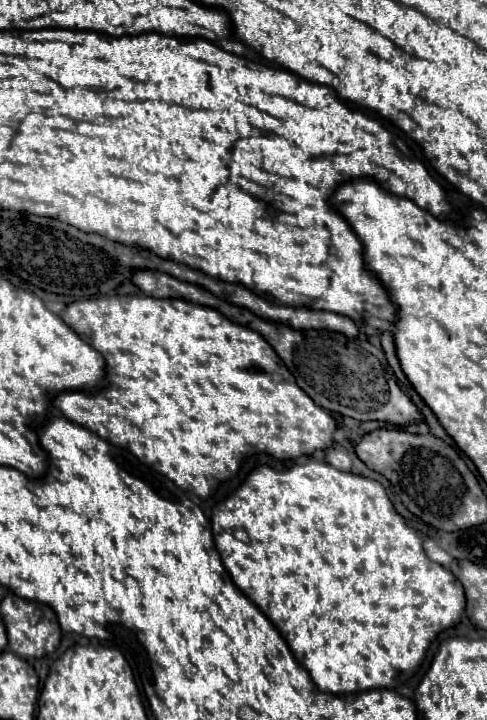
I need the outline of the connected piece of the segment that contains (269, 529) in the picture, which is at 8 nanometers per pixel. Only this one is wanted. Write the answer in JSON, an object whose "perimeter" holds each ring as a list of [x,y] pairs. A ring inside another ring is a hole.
{"perimeter":[[[308,459],[302,465],[294,463],[286,469],[274,469],[270,465],[258,465],[256,469],[252,469],[252,473],[244,479],[244,483],[234,493],[230,493],[224,501],[214,505],[212,533],[214,533],[216,549],[222,557],[222,563],[226,571],[232,575],[232,581],[236,583],[236,587],[252,603],[256,603],[260,611],[276,625],[276,629],[282,633],[282,637],[290,645],[296,661],[310,673],[316,687],[326,693],[342,695],[342,693],[356,693],[356,691],[382,689],[382,687],[394,689],[396,685],[404,683],[418,669],[432,639],[440,631],[456,625],[466,607],[462,583],[446,567],[426,557],[422,549],[422,539],[410,527],[406,527],[404,519],[394,511],[384,487],[378,481],[334,469],[332,465],[318,459]],[[240,533],[244,533],[246,539],[242,539]]]}

